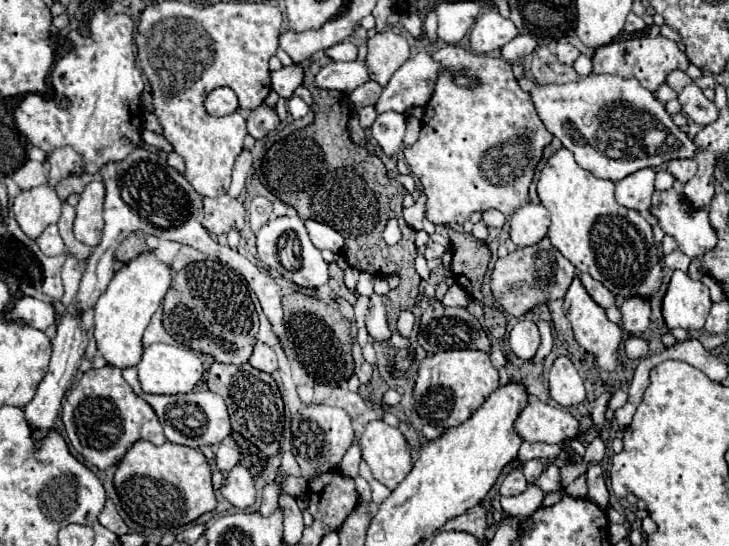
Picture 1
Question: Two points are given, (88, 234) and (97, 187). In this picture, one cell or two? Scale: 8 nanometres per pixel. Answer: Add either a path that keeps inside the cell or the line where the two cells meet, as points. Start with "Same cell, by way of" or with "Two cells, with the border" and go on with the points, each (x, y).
Same cell, by way of (88, 213)

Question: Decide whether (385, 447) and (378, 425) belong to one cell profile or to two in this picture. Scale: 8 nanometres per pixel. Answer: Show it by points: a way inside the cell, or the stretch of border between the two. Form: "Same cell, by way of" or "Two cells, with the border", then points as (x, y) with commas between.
Same cell, by way of (380, 436)

